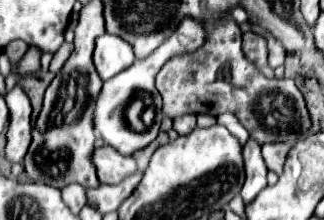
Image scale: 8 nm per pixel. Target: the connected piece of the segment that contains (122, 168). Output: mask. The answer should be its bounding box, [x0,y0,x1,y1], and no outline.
[91,146,137,184]

